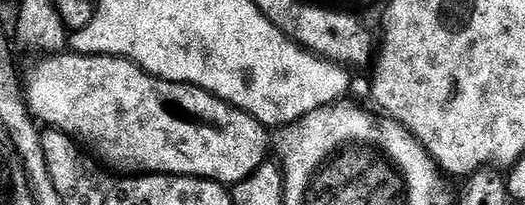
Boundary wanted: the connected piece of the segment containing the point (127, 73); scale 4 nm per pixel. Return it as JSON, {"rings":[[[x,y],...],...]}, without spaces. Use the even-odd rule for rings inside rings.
{"rings":[[[62,51],[56,55],[45,55],[41,61],[29,73],[29,82],[24,82],[23,96],[30,113],[42,126],[52,127],[67,134],[74,141],[80,143],[104,168],[118,175],[133,175],[140,171],[146,173],[171,173],[174,177],[206,177],[209,181],[222,183],[236,183],[258,172],[265,161],[265,156],[271,153],[271,133],[266,126],[242,109],[236,109],[234,105],[221,101],[213,93],[206,89],[200,89],[197,85],[180,85],[178,81],[164,81],[161,77],[152,77],[144,69],[134,65],[132,61],[124,57],[107,57],[104,55],[86,55],[76,51]]]}

